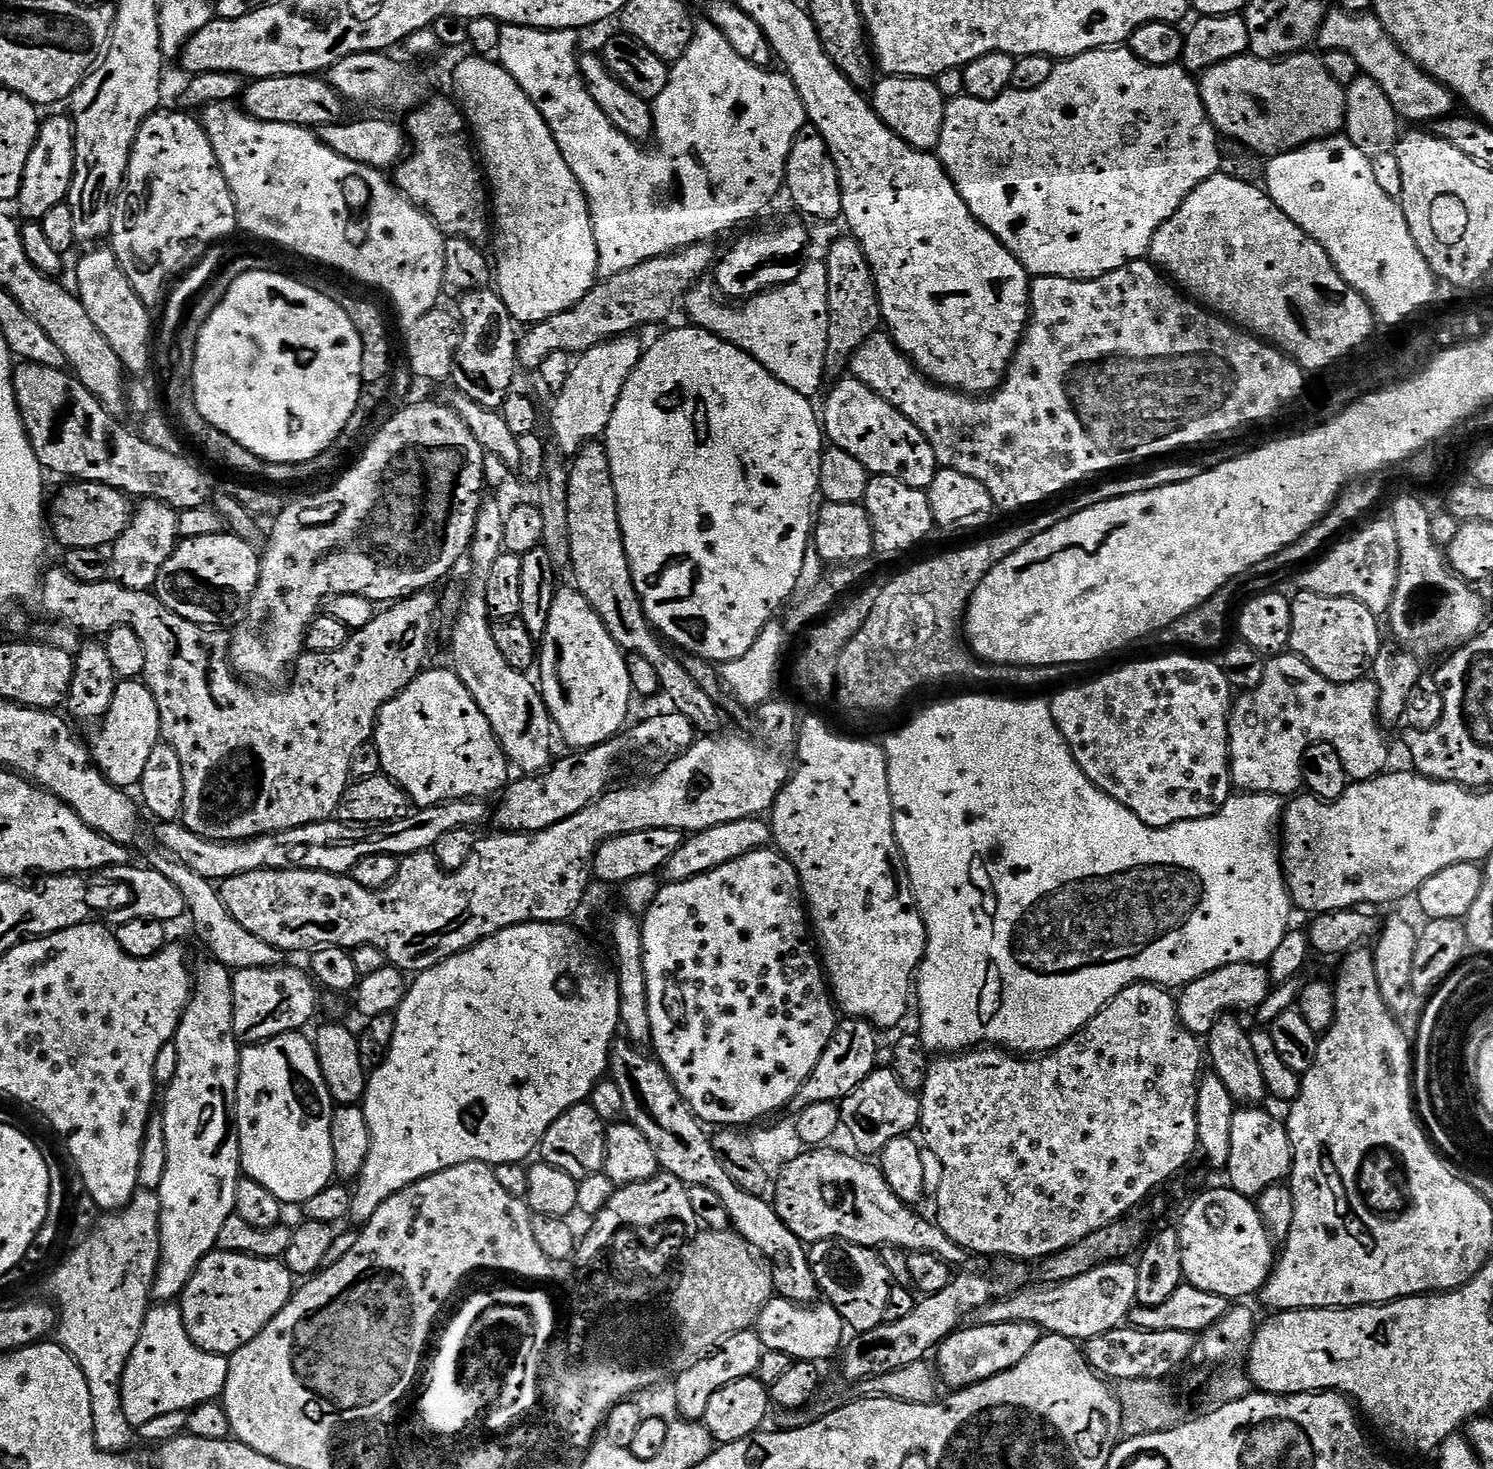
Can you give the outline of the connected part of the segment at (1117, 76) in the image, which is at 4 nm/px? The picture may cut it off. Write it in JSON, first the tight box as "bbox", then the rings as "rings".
{"bbox":[938,46,1220,280],"rings":[[[1126,46],[1096,48],[1081,56],[1061,59],[1053,67],[1050,78],[1046,78],[1038,90],[1009,90],[993,100],[979,100],[965,94],[957,100],[947,101],[938,155],[970,214],[974,214],[979,224],[990,230],[990,234],[997,236],[1012,251],[1014,258],[1018,258],[1027,272],[1033,277],[1061,276],[1071,280],[1097,280],[1132,260],[1145,259],[1156,231],[1180,209],[1182,202],[1196,187],[1220,172],[1218,133],[1208,119],[1208,112],[1200,97],[1200,86],[1193,73],[1184,71],[1179,63],[1150,66],[1139,60]]]}

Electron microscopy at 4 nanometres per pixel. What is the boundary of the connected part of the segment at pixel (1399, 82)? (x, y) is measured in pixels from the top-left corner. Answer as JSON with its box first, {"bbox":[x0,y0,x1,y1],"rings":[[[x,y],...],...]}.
{"bbox":[1316,6,1457,126],"rings":[[[1339,6],[1333,7],[1326,15],[1322,26],[1316,35],[1316,44],[1324,47],[1328,52],[1345,52],[1354,63],[1360,67],[1359,71],[1365,76],[1369,76],[1374,82],[1378,82],[1378,86],[1382,86],[1382,90],[1386,94],[1386,98],[1390,98],[1390,106],[1394,106],[1396,115],[1401,121],[1410,123],[1412,126],[1428,126],[1433,122],[1442,119],[1444,116],[1453,115],[1454,109],[1457,107],[1457,97],[1452,95],[1452,91],[1445,88],[1443,84],[1439,84],[1437,80],[1430,74],[1423,72],[1415,62],[1408,57],[1404,51],[1396,45],[1394,38],[1390,38],[1388,31],[1382,26],[1382,22],[1374,14],[1368,16],[1359,16],[1356,12],[1347,12]]]}

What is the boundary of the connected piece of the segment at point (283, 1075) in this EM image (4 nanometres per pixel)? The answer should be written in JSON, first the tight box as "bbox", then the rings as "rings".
{"bbox":[235,1031,336,1206],"rings":[[[303,1031],[287,1032],[273,1040],[267,1040],[264,1044],[247,1045],[239,1053],[240,1055],[240,1073],[237,1076],[237,1096],[235,1123],[237,1128],[237,1136],[240,1139],[240,1170],[247,1179],[259,1182],[261,1186],[266,1186],[266,1190],[270,1190],[270,1194],[274,1194],[274,1198],[278,1198],[281,1204],[285,1206],[303,1206],[310,1198],[314,1198],[314,1194],[322,1194],[322,1190],[326,1190],[329,1184],[333,1183],[336,1176],[336,1167],[334,1166],[334,1146],[330,1142],[330,1126],[332,1125],[332,1114],[334,1111],[334,1101],[330,1090],[326,1086],[326,1078],[322,1078],[322,1070],[320,1063],[316,1057],[316,1046],[311,1039],[304,1037]]]}

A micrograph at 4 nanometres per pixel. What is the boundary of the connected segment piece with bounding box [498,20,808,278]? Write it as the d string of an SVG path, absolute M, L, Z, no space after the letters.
M707 20L697 21L693 29L693 37L689 41L686 54L676 60L669 69L669 81L666 90L658 94L658 98L651 105L654 141L656 148L644 148L643 143L632 140L620 129L611 124L610 118L598 108L597 102L591 97L585 80L580 75L578 49L576 50L577 33L570 28L524 28L520 24L505 24L500 30L500 46L498 49L498 63L508 71L510 78L522 86L522 90L534 102L534 106L542 114L546 126L550 126L550 134L554 134L554 142L558 142L558 150L562 150L562 158L566 158L566 166L574 170L574 178L582 186L588 199L588 209L592 215L592 229L594 242L598 246L599 275L607 278L614 274L622 274L622 270L630 270L650 258L664 256L667 252L676 252L691 244L711 241L711 236L719 232L728 232L747 220L752 220L776 195L781 195L784 188L784 171L790 154L790 146L794 138L804 129L808 119L802 98L794 86L794 82L783 71L770 72L767 67L754 65L746 57L740 57L730 42L722 36L722 32Z

